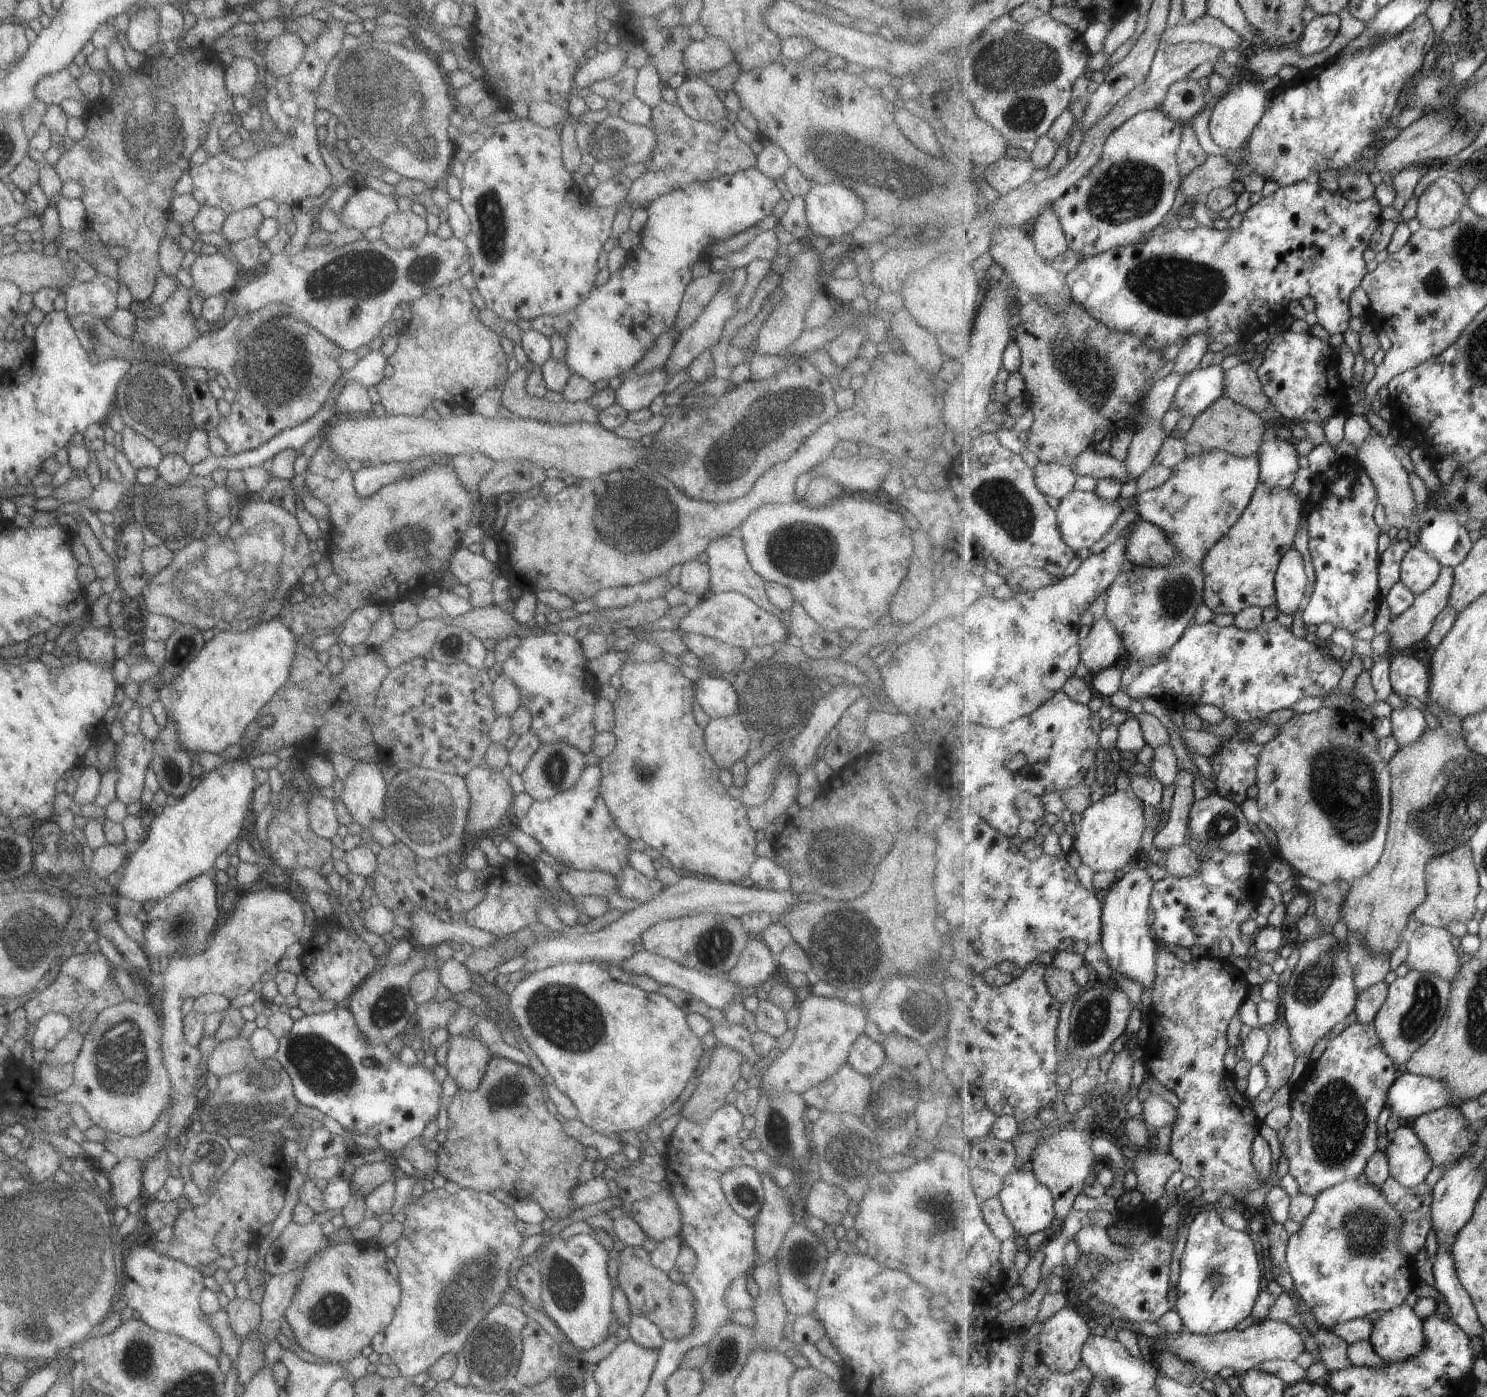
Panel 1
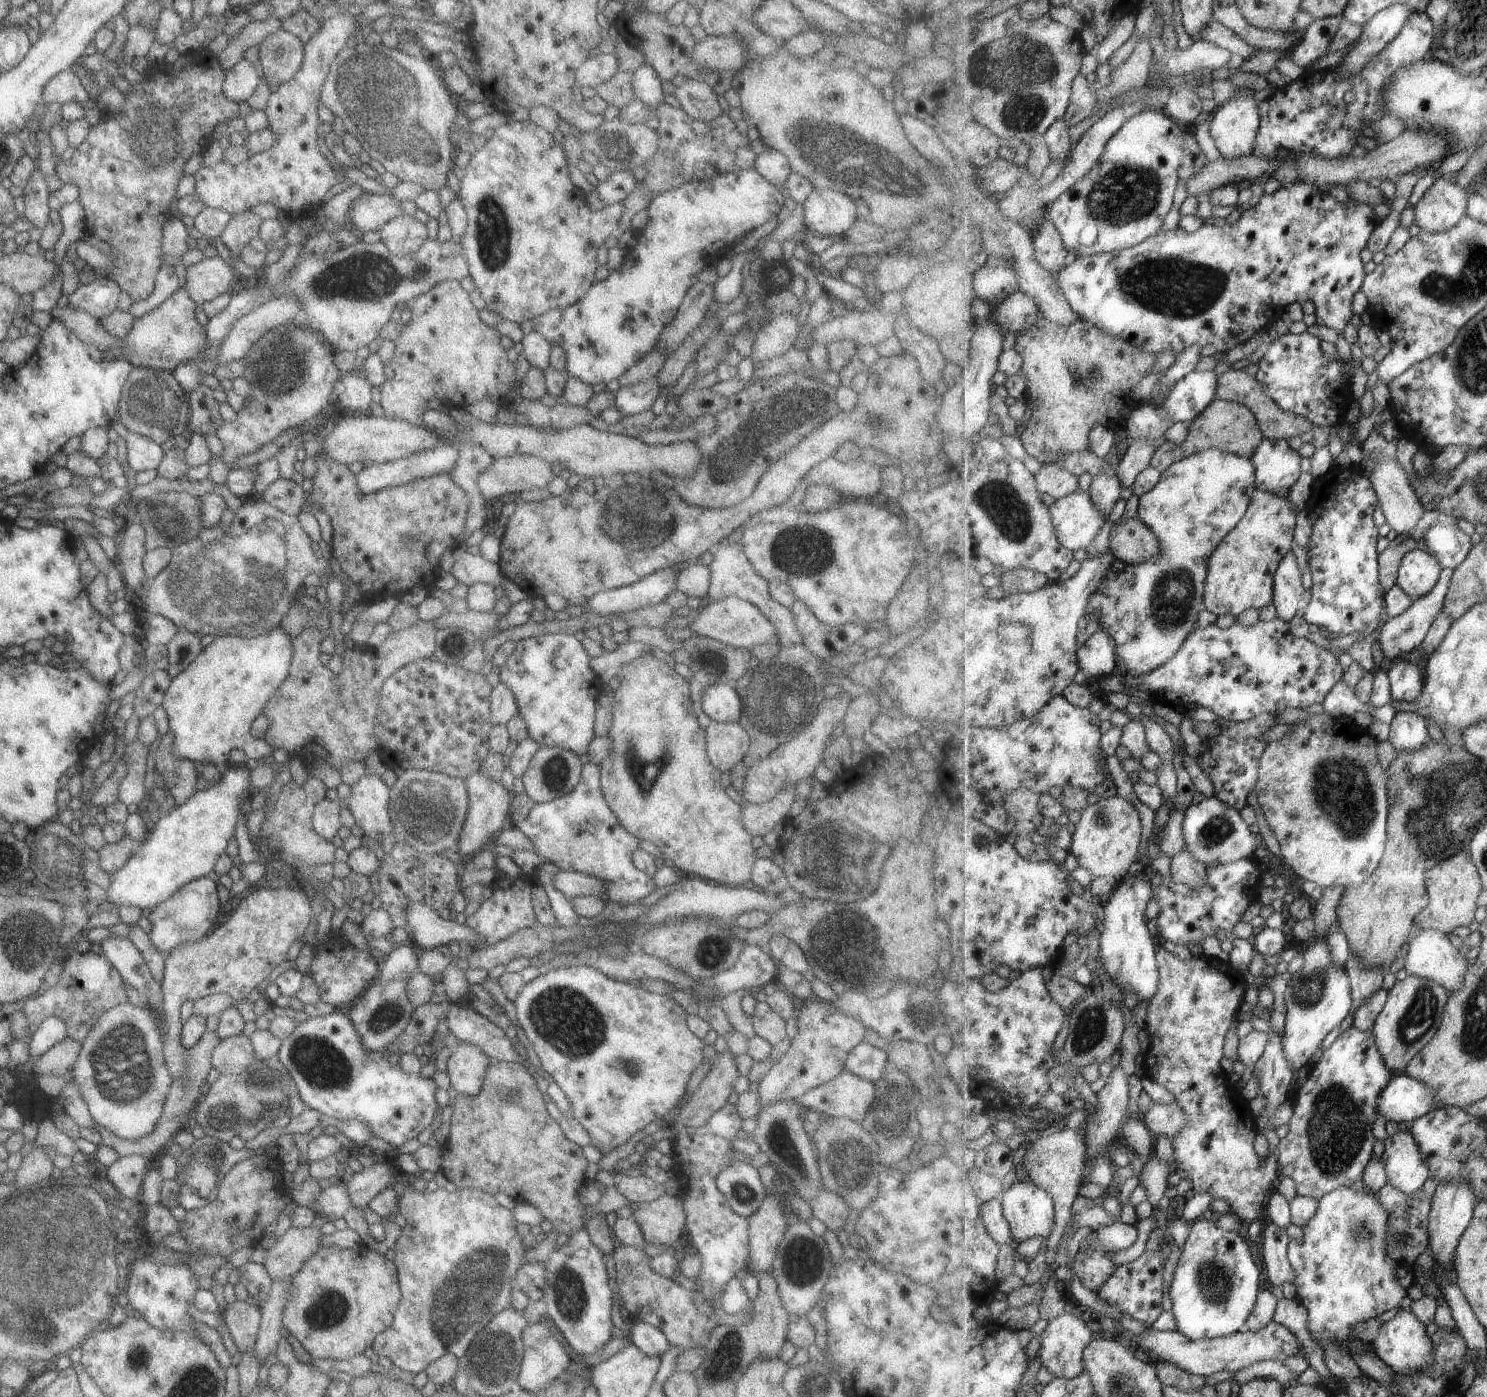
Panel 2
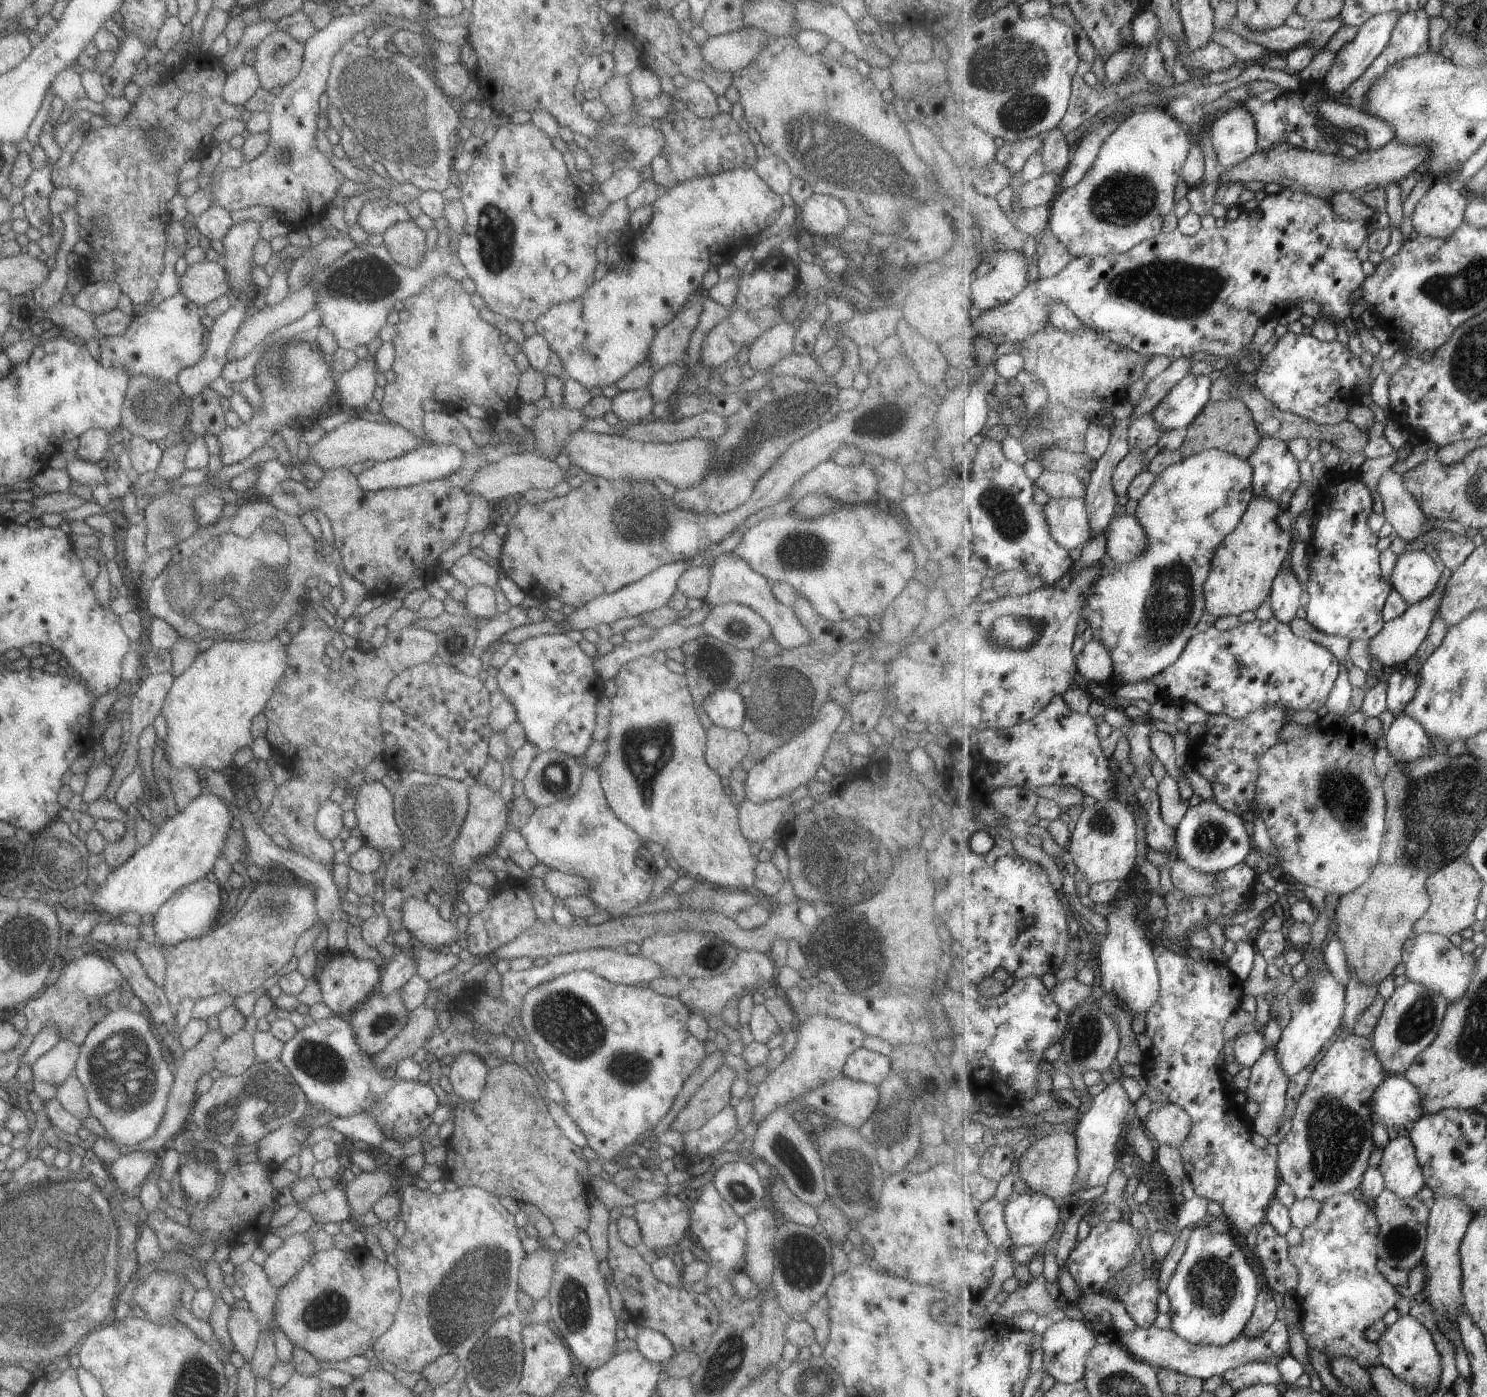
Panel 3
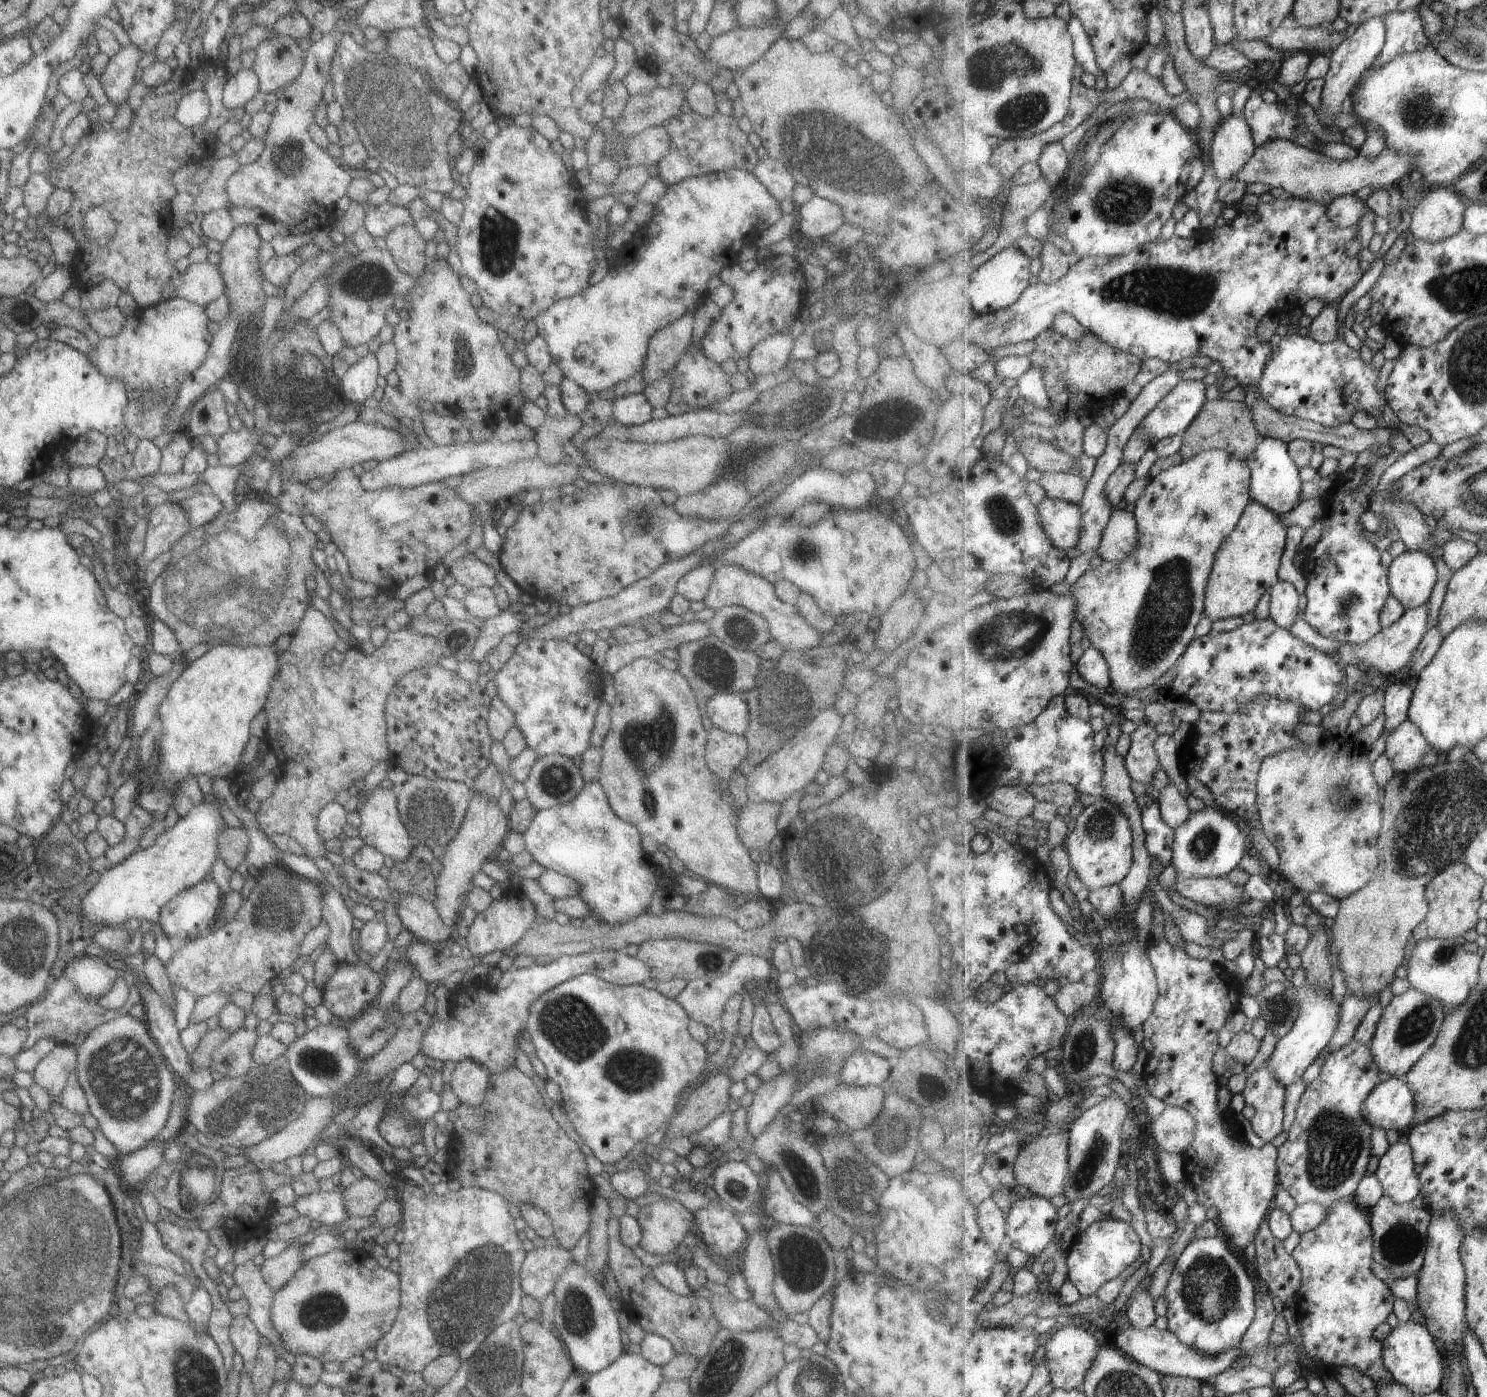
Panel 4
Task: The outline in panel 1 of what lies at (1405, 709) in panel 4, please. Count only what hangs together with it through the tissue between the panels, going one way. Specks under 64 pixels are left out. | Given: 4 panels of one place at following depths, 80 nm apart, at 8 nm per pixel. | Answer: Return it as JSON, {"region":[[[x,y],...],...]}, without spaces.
{"region":[[[1397,653],[1391,657],[1390,679],[1393,690],[1399,697],[1421,698],[1428,694],[1430,668],[1417,658]]]}

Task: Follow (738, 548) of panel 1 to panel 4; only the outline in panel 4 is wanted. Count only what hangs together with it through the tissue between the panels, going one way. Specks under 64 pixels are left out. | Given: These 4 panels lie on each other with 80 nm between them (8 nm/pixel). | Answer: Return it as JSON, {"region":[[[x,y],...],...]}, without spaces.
{"region":[[[715,563],[711,584],[701,599],[705,607],[717,610],[724,606],[737,605],[762,616],[768,624],[770,638],[781,644],[785,651],[810,649],[820,644],[820,634],[801,618],[794,605],[781,602],[774,595],[774,586],[769,581],[741,567]]]}

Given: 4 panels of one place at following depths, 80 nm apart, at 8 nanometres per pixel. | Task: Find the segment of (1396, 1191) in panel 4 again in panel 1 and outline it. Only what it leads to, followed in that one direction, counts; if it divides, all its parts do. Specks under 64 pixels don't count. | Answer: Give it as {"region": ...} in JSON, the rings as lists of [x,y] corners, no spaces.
{"region":[[[1412,1124],[1388,1133],[1387,1141],[1385,1152],[1390,1164],[1390,1176],[1407,1188],[1419,1187],[1433,1170],[1434,1162]]]}

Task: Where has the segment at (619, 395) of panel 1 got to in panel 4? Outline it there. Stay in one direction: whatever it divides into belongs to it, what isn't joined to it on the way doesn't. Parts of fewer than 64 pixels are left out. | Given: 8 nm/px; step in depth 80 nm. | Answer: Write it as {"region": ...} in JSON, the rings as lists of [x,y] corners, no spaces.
{"region":[[[641,393],[614,398],[612,401],[613,420],[625,426],[643,424],[651,419],[652,410],[648,400]]]}

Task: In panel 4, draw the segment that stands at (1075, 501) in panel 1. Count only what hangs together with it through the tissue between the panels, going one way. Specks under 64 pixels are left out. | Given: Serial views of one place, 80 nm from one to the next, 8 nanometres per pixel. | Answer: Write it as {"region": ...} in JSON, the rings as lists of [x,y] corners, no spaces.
{"region":[[[1045,497],[1038,512],[1045,532],[1057,548],[1076,548],[1083,535],[1081,519],[1084,514],[1079,505]]]}

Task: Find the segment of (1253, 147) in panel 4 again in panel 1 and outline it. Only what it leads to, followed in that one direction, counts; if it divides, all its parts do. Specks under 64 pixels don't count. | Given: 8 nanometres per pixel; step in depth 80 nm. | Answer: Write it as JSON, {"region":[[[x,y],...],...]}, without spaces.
{"region":[[[1241,80],[1230,86],[1229,93],[1223,95],[1213,103],[1212,115],[1210,118],[1210,133],[1213,140],[1225,150],[1238,150],[1242,154],[1252,139],[1253,131],[1264,117],[1267,110],[1266,102],[1271,93],[1263,90],[1262,83],[1255,83],[1252,80]]]}

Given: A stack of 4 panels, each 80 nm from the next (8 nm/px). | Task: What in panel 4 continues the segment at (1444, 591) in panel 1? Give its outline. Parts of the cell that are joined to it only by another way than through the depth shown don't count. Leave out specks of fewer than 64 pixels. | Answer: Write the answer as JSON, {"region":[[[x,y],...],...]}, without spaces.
{"region":[[[1426,605],[1406,610],[1401,620],[1398,620],[1393,626],[1383,626],[1382,631],[1372,636],[1372,639],[1366,643],[1360,645],[1343,643],[1330,655],[1345,668],[1351,665],[1357,668],[1359,672],[1361,672],[1361,669],[1377,670],[1377,672],[1389,678],[1395,672],[1403,670],[1413,658],[1415,650],[1417,650],[1417,647],[1429,630],[1427,620],[1429,620],[1429,610],[1427,610]]]}

